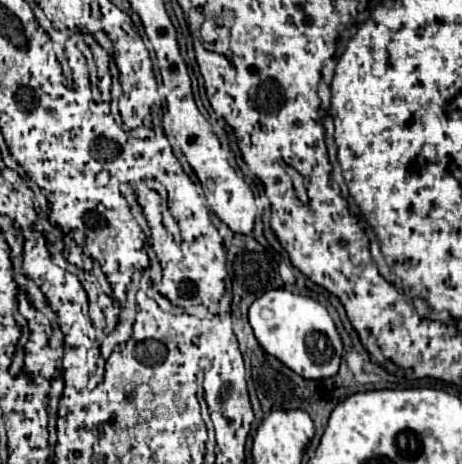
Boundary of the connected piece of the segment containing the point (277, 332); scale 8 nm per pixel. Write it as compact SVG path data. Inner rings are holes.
M268 290L252 302L248 322L258 344L298 376L306 380L320 380L338 372L342 360L342 340L328 310L312 298L296 296L286 290Z

